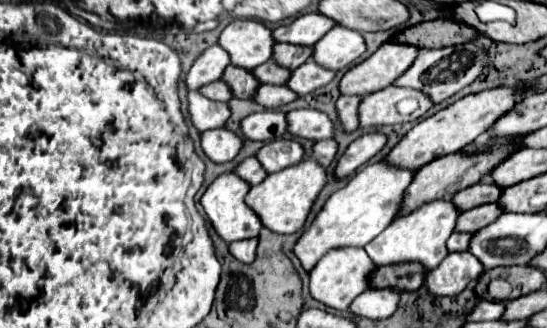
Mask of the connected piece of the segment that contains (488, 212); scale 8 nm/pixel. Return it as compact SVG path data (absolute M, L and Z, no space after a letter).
M488 203L488 205L478 205L474 209L462 211L458 221L456 221L456 229L460 233L474 233L486 225L490 225L492 221L496 221L496 217L502 213L502 209L496 203Z

